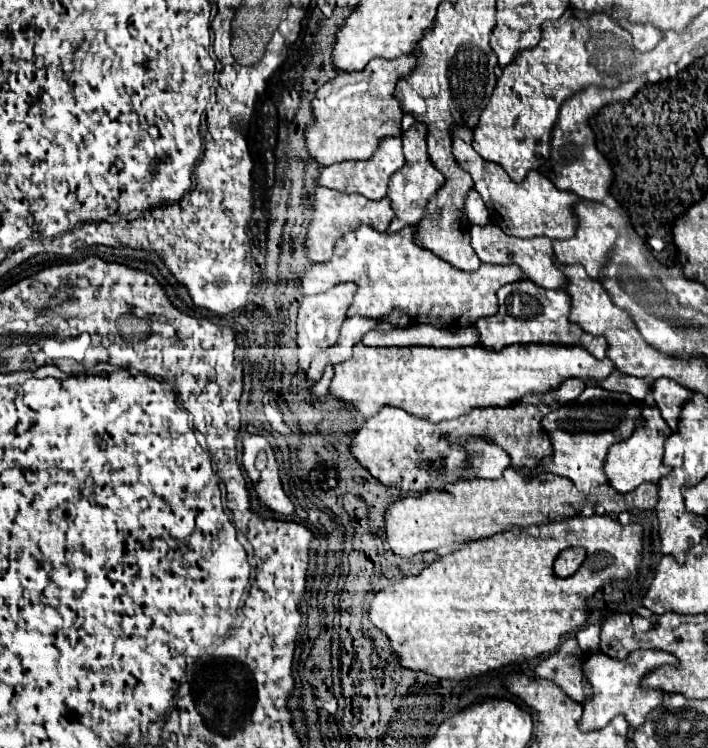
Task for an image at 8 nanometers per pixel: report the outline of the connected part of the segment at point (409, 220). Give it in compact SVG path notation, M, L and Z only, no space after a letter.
M413 124L407 132L401 134L401 138L403 138L403 154L405 154L405 166L401 170L397 170L391 176L391 180L389 180L387 198L393 204L395 218L391 220L387 232L399 232L405 226L415 226L421 220L421 216L425 214L425 206L427 206L429 196L435 194L443 186L443 182L445 182L443 174L429 162L425 136L427 136L427 126L425 124Z

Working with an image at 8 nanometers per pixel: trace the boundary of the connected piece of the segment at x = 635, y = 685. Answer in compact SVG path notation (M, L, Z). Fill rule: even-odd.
M635 650L627 660L619 662L619 660L613 660L601 652L593 652L587 656L585 660L585 680L591 684L591 696L589 700L583 700L581 706L583 706L583 716L579 720L579 730L585 730L585 732L591 732L591 730L599 730L599 728L605 728L615 716L623 714L627 724L631 728L637 728L645 722L645 716L653 710L653 708L659 708L661 706L661 698L663 698L663 692L659 690L649 690L649 688L641 688L641 678L655 670L657 666L663 666L663 664L677 664L677 660L671 656L671 654L665 654L665 652L659 652L659 650Z

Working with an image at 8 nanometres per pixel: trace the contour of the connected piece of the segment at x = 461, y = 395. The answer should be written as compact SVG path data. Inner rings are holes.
M513 344L501 352L479 346L467 348L369 348L355 346L349 360L333 366L329 396L353 404L363 418L375 416L385 404L401 408L429 422L453 420L473 408L509 406L525 394L543 394L567 378L605 380L613 372L611 360L597 360L579 346Z

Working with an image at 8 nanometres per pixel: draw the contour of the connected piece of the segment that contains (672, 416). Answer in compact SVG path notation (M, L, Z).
M669 378L653 380L653 392L649 392L649 400L653 400L653 404L661 410L661 416L669 424L671 430L677 428L681 402L687 400L689 396L691 396L691 392L685 386L673 382Z

